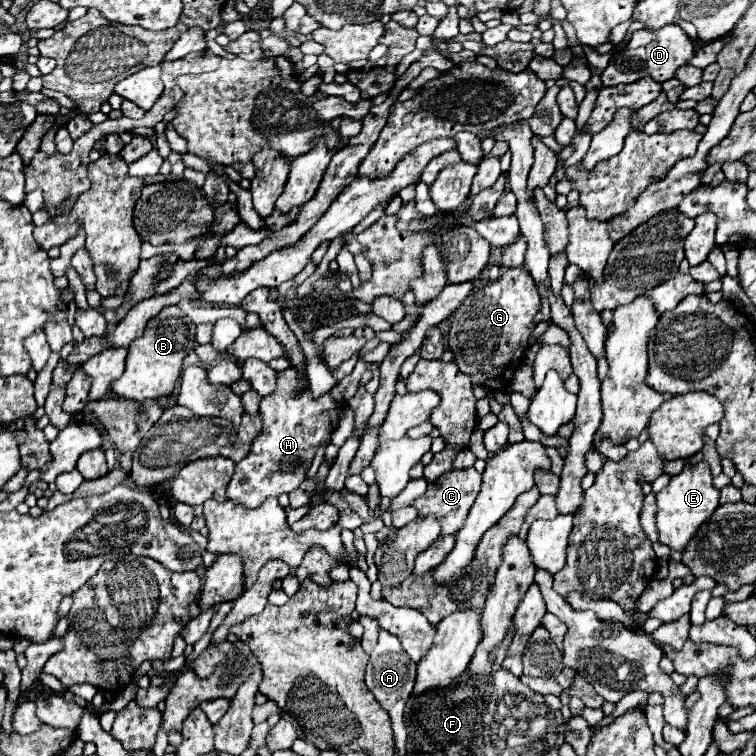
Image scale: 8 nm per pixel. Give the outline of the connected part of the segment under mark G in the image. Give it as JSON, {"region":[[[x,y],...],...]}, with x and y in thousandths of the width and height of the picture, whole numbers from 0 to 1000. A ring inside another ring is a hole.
{"region":[[[675,354],[656,373],[630,381],[598,415],[593,439],[593,460],[601,466],[606,489],[619,495],[627,511],[640,511],[651,519],[669,516],[677,503],[677,495],[669,495],[669,489],[688,479],[698,463],[698,450],[709,431],[706,418],[714,407],[717,394],[704,365],[693,354]]]}

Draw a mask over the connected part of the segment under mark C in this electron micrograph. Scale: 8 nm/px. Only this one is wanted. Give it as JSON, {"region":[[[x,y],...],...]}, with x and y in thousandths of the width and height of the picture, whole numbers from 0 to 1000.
{"region":[[[614,619],[614,622],[593,622],[582,632],[566,640],[566,648],[545,664],[545,669],[553,675],[553,683],[574,680],[585,696],[585,709],[603,706],[619,683],[619,675],[624,672],[638,640],[638,627],[630,624],[630,619]]]}

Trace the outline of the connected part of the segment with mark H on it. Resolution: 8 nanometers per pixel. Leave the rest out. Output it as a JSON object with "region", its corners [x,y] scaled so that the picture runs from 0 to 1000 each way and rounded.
{"region":[[[381,487],[368,492],[365,519],[344,532],[344,548],[349,566],[344,577],[336,579],[331,598],[323,608],[312,614],[310,630],[302,640],[302,661],[323,672],[339,672],[357,656],[384,653],[405,632],[405,622],[421,595],[423,585],[437,579],[450,556],[447,532],[431,521],[421,529],[413,526],[410,513],[399,521],[392,521],[392,489]]]}

